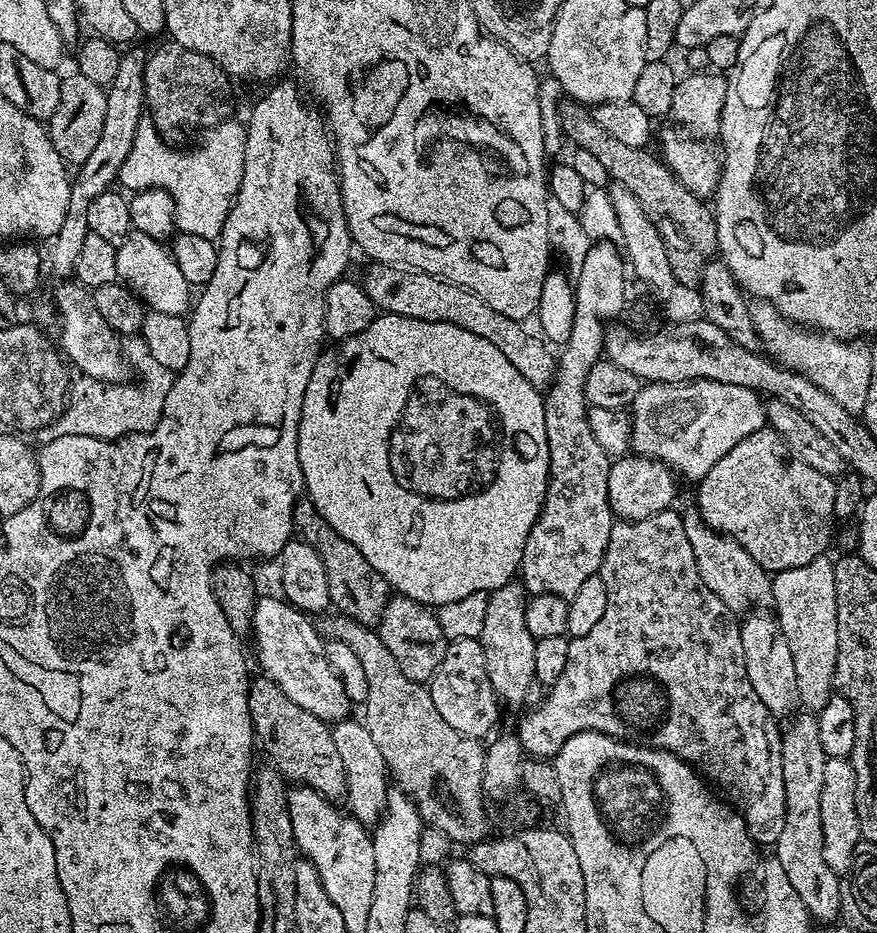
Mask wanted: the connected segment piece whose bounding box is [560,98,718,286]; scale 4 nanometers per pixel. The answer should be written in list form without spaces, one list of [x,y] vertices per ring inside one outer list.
[[[571,98],[561,99],[560,104],[560,128],[564,131],[566,139],[572,143],[573,149],[580,149],[594,154],[595,158],[603,165],[609,181],[621,184],[634,198],[650,218],[652,227],[658,230],[658,234],[665,243],[665,250],[671,253],[669,258],[673,274],[676,276],[677,285],[699,285],[705,268],[713,263],[717,255],[716,246],[716,222],[703,199],[693,195],[664,163],[663,159],[655,151],[638,146],[626,146],[618,141],[598,122],[594,122],[591,111],[585,105],[576,103]]]

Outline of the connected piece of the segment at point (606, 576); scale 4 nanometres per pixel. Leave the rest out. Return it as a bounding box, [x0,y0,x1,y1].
[518,510,786,846]

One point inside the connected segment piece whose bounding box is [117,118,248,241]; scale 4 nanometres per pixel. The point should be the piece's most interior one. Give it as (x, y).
(202, 183)

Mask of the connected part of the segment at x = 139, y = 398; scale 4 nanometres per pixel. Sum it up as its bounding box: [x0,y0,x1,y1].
[46,336,175,440]

